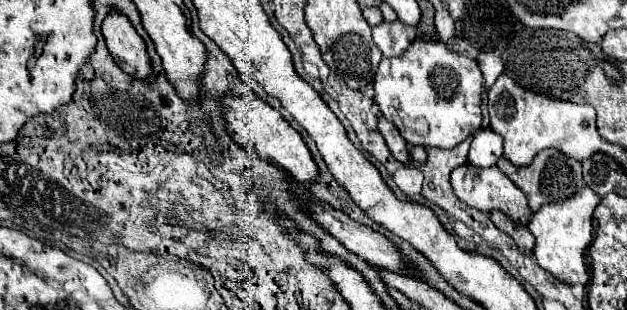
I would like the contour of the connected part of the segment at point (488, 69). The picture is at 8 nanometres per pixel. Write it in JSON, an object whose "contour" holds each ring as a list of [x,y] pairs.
{"contour":[[[479,55],[477,63],[479,63],[479,69],[483,71],[485,87],[491,87],[495,79],[503,73],[503,61],[499,55]]]}

